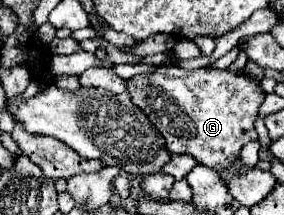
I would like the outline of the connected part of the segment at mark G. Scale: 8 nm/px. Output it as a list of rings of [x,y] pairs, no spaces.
[[[158,66],[154,74],[130,78],[126,84],[134,104],[140,104],[160,130],[166,140],[166,150],[172,154],[188,154],[200,164],[222,172],[240,160],[240,150],[248,142],[258,140],[254,120],[264,92],[260,84],[246,74],[214,68],[180,70],[176,66]]]

